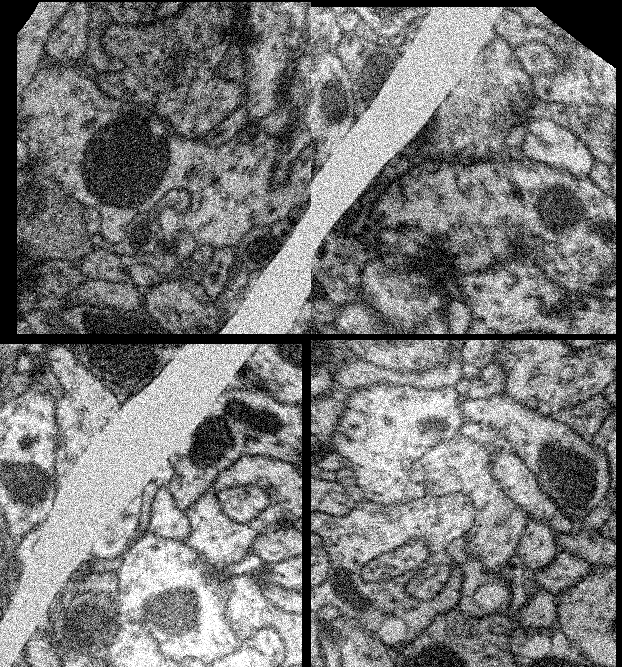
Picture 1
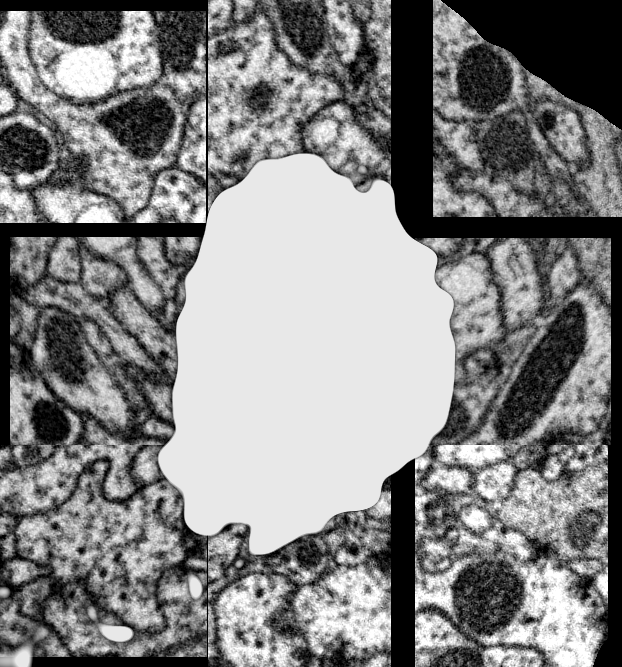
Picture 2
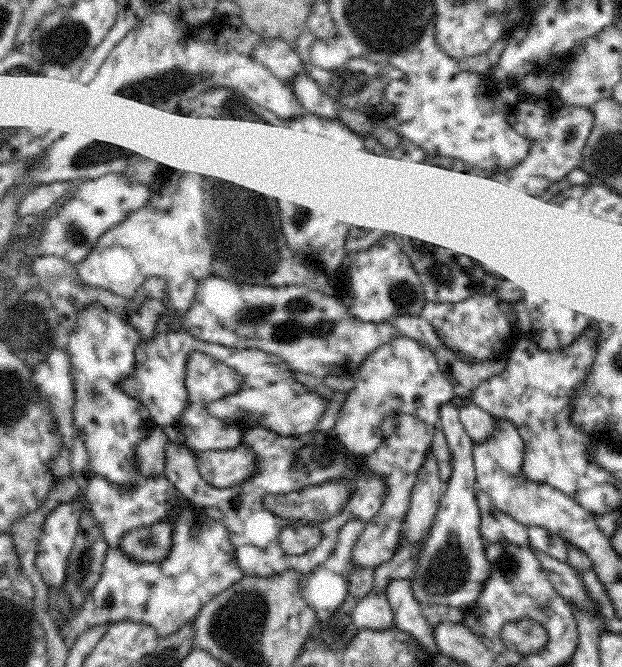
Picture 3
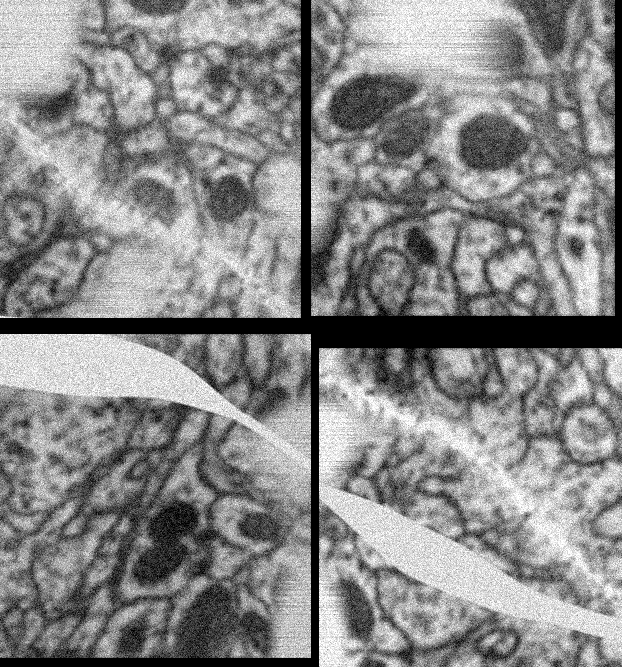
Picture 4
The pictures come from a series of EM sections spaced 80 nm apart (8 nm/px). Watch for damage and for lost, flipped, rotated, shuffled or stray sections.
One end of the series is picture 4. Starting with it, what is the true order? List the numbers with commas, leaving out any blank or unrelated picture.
4, 2, 3, 1

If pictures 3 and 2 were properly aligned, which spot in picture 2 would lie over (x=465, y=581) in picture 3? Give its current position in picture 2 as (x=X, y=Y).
(x=53, y=375)

